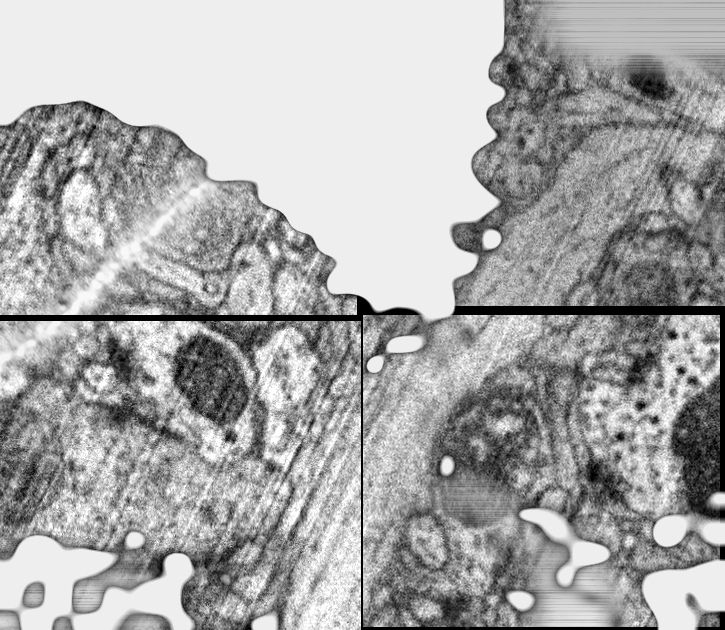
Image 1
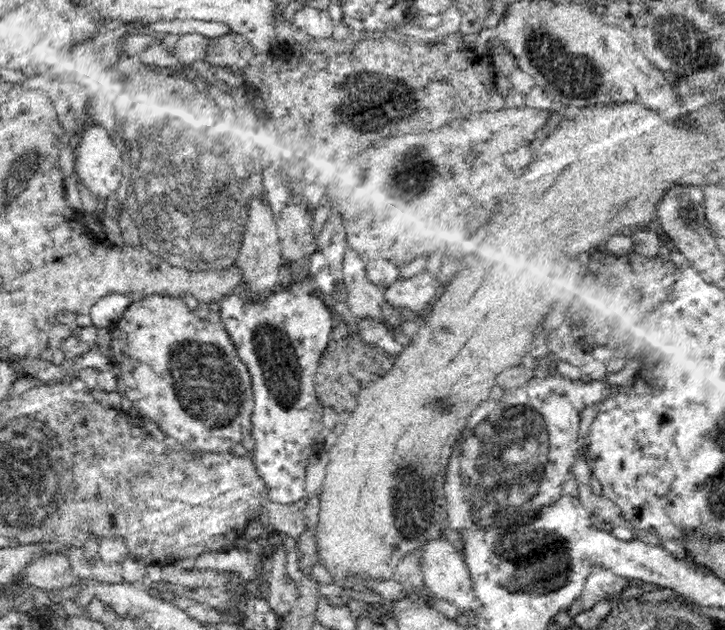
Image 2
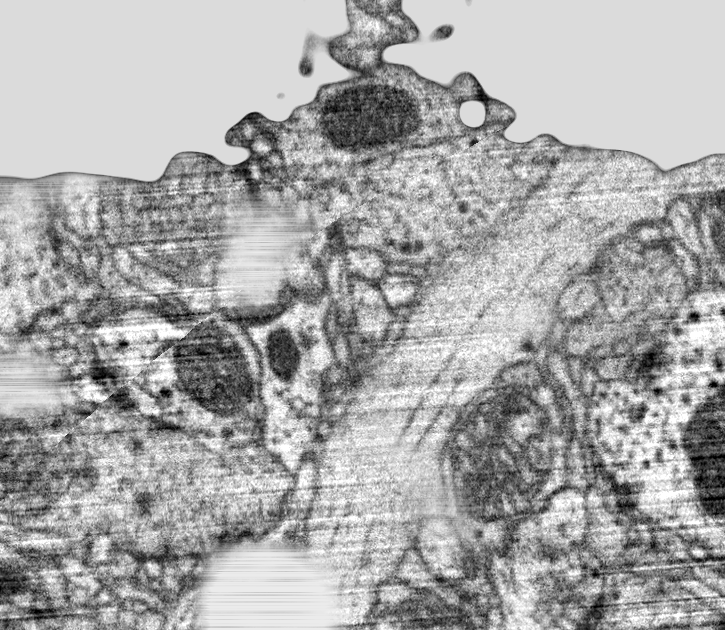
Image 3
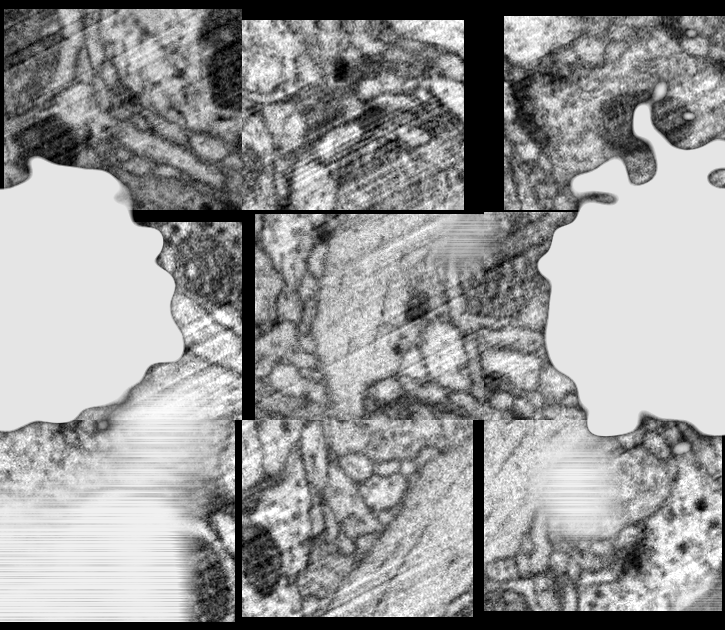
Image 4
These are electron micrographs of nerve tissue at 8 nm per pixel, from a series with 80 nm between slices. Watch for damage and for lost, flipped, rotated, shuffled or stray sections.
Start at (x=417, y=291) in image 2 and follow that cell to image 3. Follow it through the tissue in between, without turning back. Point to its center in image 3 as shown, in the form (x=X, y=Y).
(x=398, y=290)

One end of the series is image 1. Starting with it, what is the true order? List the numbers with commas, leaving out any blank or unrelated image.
1, 3, 4, 2

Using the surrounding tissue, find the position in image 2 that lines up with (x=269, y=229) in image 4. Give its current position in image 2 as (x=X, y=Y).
(x=265, y=440)

